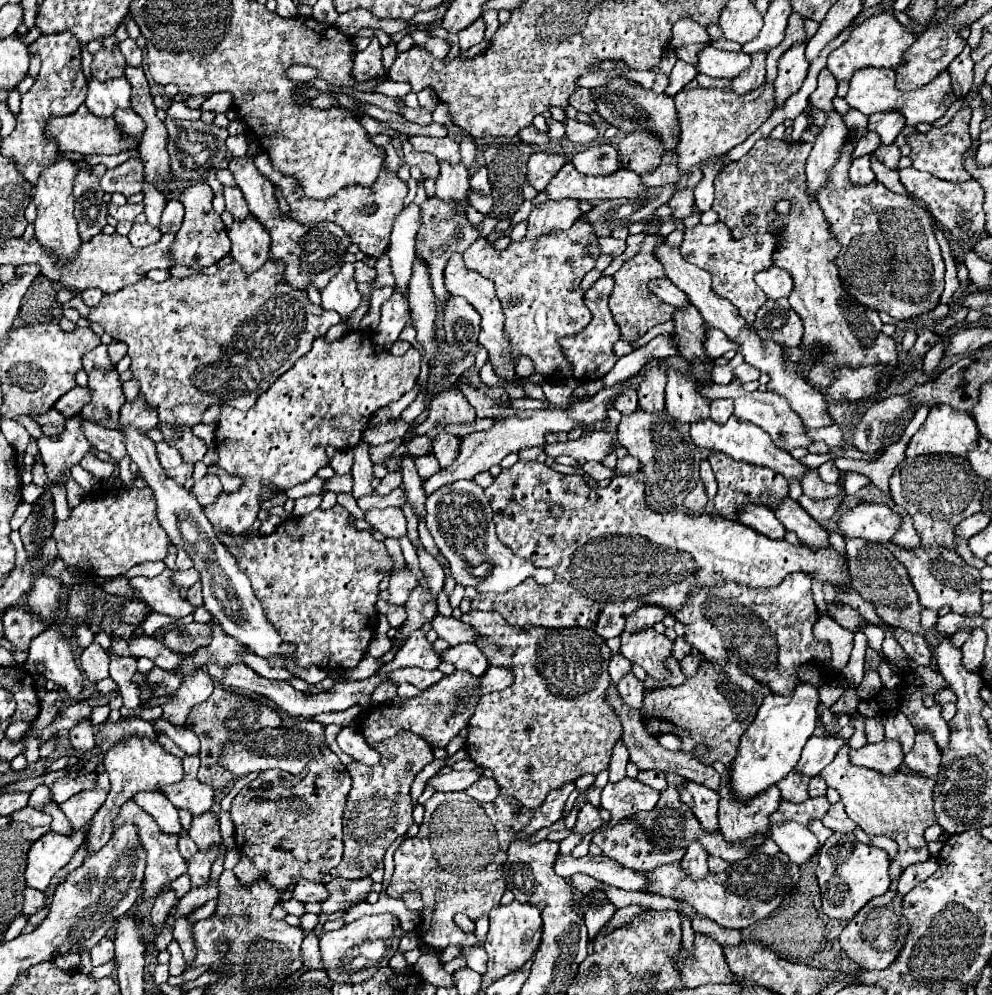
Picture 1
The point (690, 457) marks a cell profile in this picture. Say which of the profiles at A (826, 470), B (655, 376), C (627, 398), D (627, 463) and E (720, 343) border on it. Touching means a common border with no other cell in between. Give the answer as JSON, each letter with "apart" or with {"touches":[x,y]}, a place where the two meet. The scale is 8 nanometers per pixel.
{"A":"apart","B":{"touches":[650,412]},"C":{"touches":[630,413]},"D":{"touches":[635,458]},"E":"apart"}

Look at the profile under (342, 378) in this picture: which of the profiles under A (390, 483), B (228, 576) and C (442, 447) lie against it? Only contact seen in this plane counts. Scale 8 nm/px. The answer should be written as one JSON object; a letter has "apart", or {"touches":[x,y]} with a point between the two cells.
{"A":"apart","B":{"touches":[207,516]},"C":"apart"}

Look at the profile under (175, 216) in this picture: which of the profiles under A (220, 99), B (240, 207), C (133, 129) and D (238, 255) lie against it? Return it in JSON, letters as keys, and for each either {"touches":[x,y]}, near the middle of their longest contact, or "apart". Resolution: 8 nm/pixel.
{"A":"apart","B":"apart","C":"apart","D":"apart"}

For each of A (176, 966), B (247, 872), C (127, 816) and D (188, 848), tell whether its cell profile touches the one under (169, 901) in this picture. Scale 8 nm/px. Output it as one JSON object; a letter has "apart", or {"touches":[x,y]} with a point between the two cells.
{"A":"apart","B":"apart","C":{"touches":[162,890]},"D":"apart"}

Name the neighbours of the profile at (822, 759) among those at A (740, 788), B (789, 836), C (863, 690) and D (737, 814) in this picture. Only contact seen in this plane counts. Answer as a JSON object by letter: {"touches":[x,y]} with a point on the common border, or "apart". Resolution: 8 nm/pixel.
{"A":{"touches":[802,749]},"B":"apart","C":"apart","D":"apart"}

